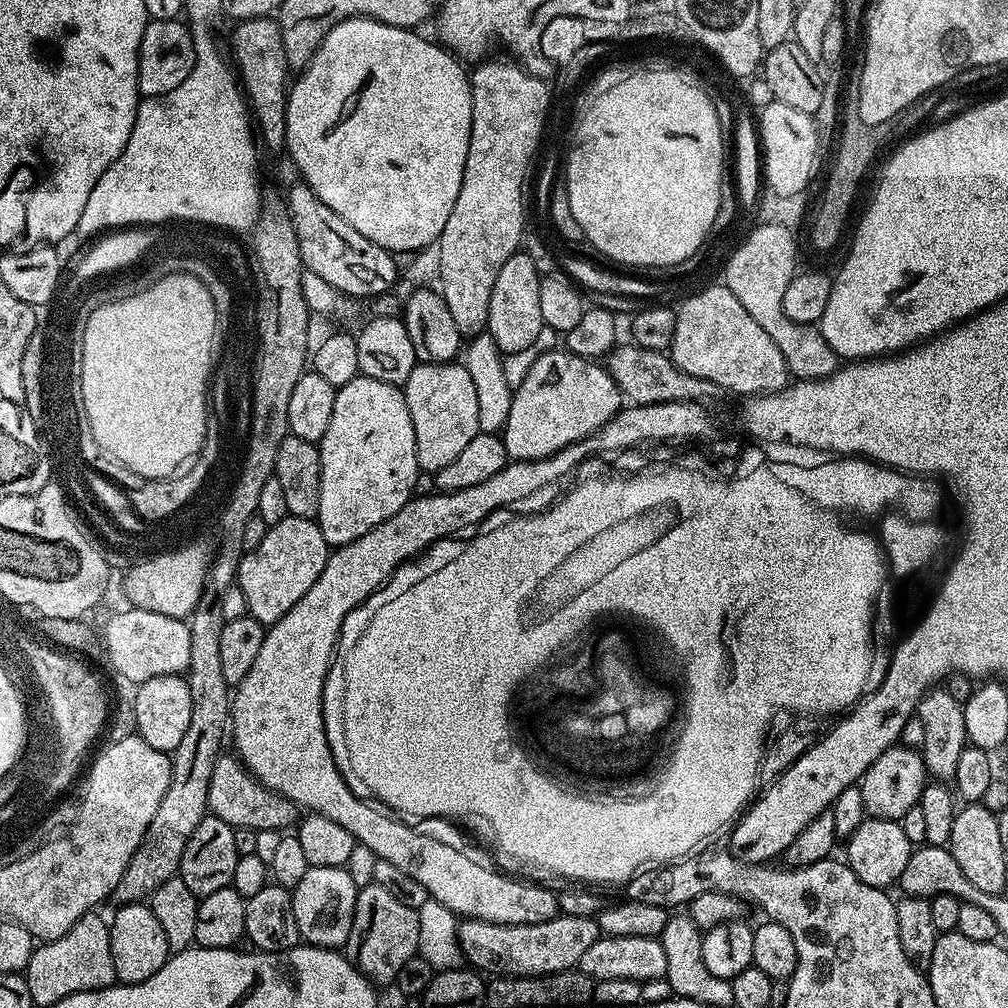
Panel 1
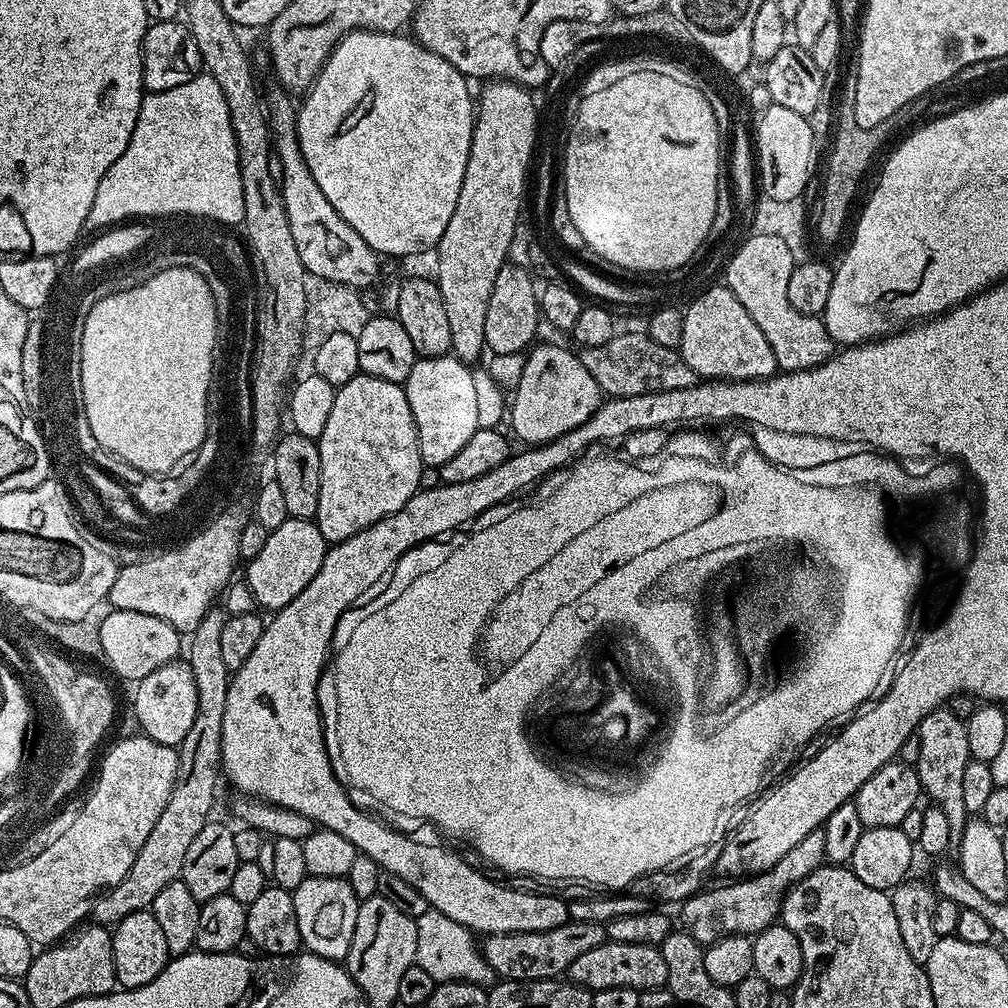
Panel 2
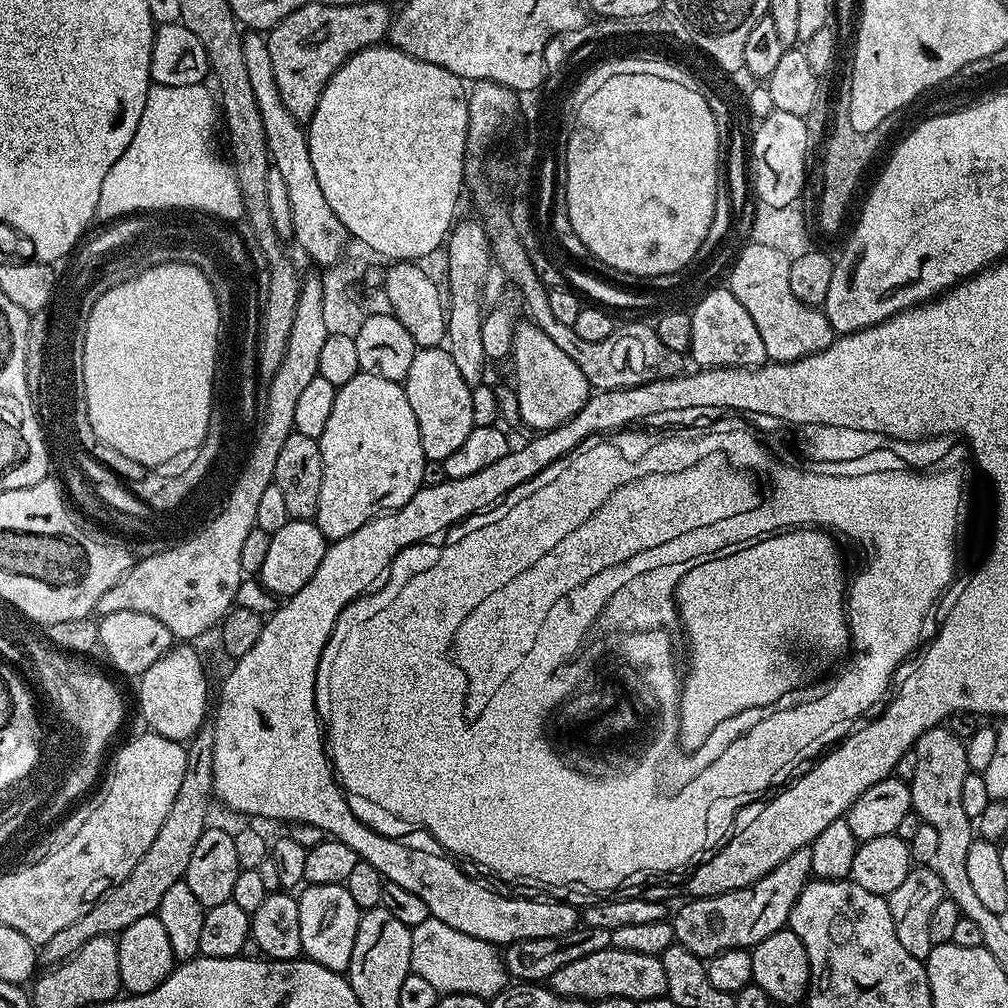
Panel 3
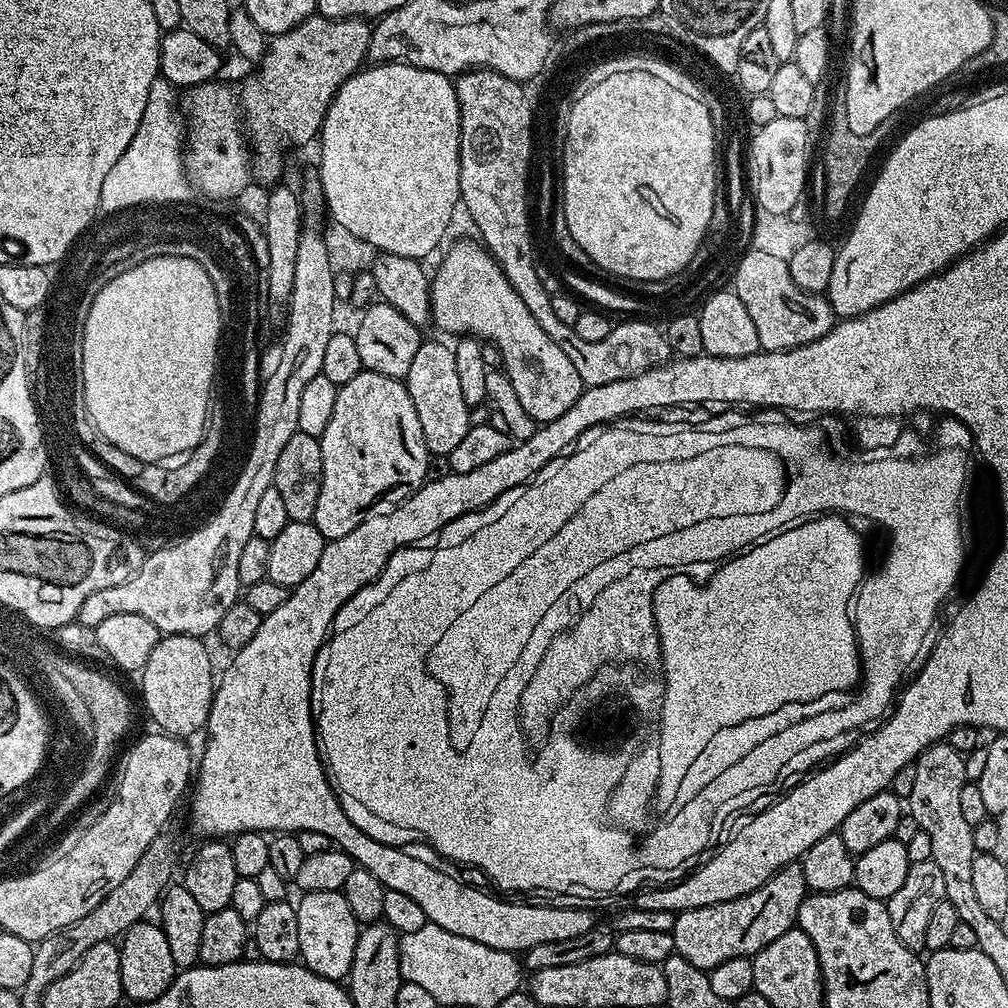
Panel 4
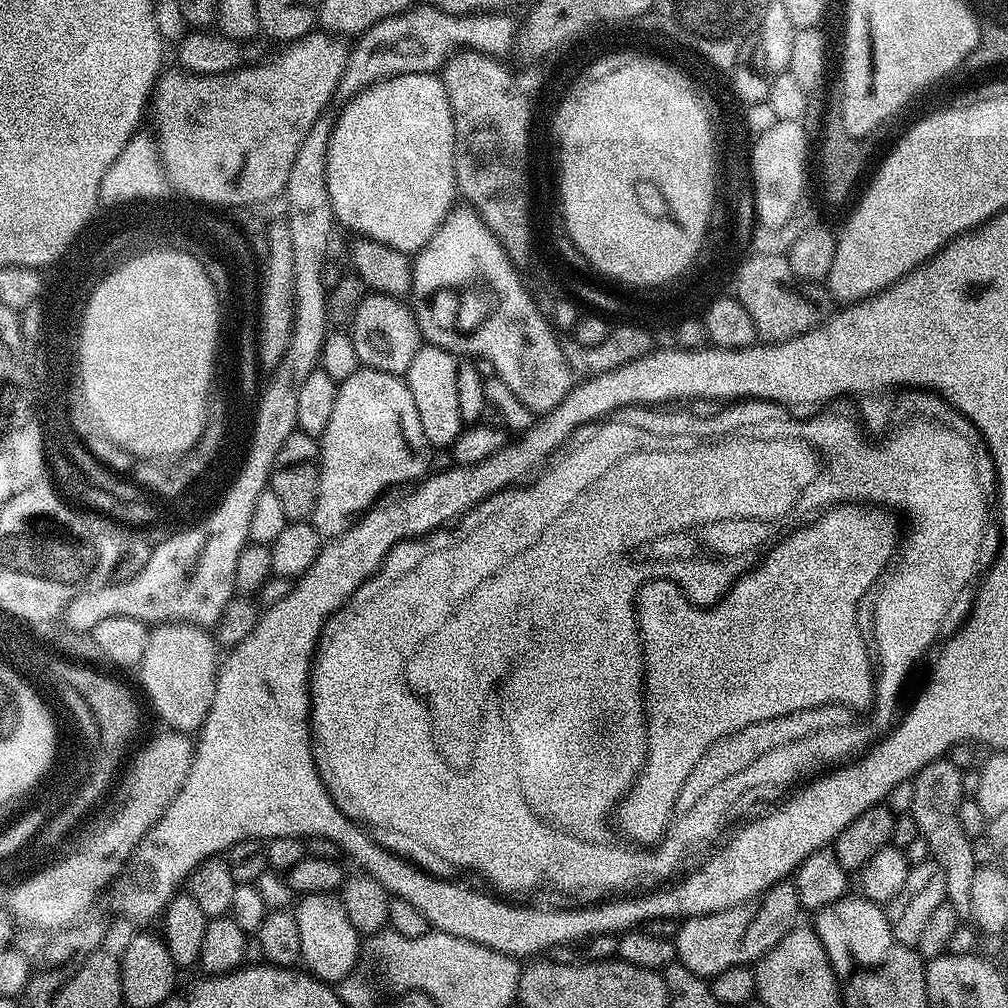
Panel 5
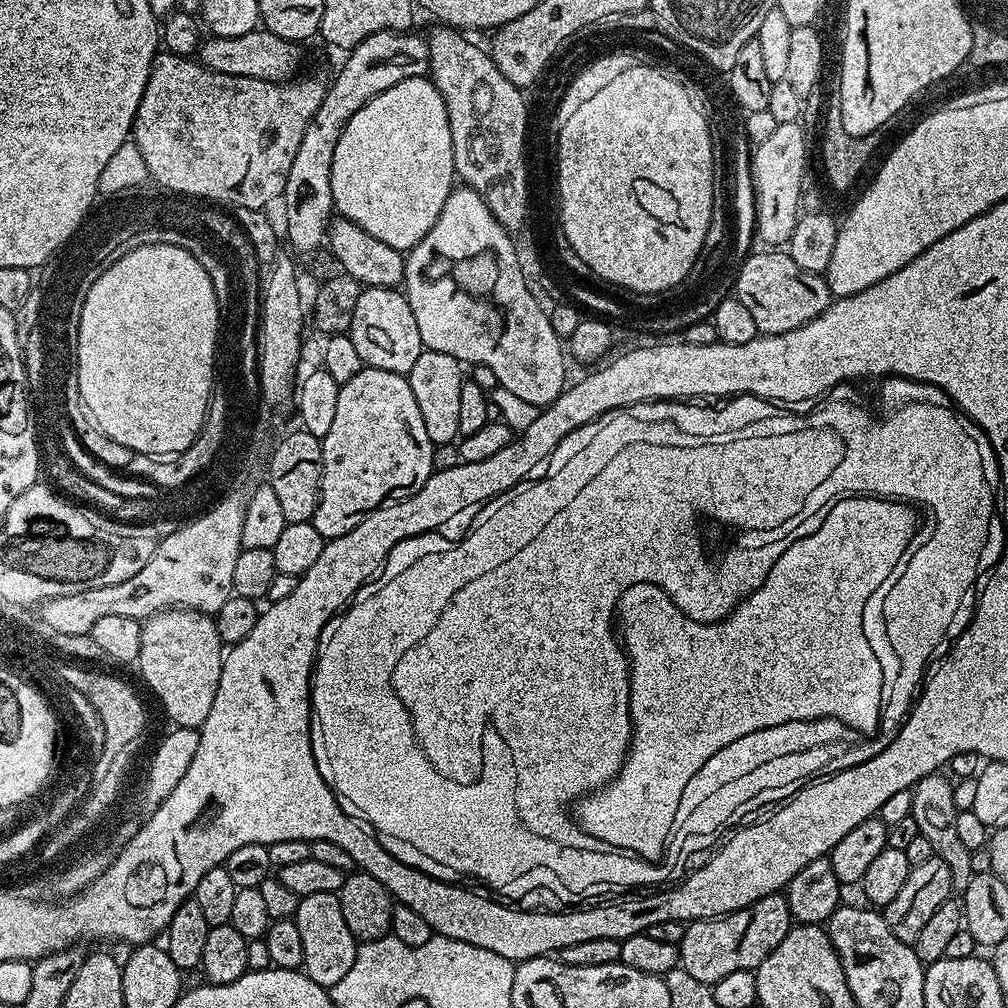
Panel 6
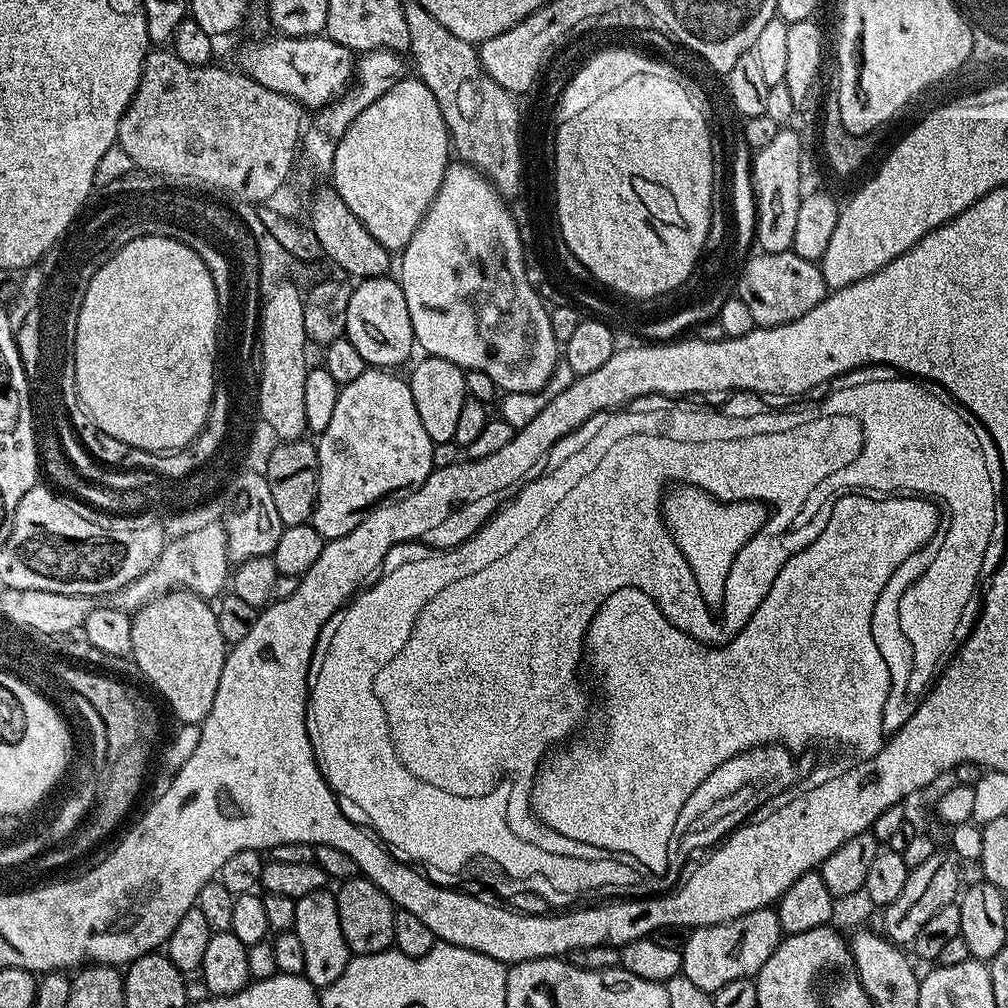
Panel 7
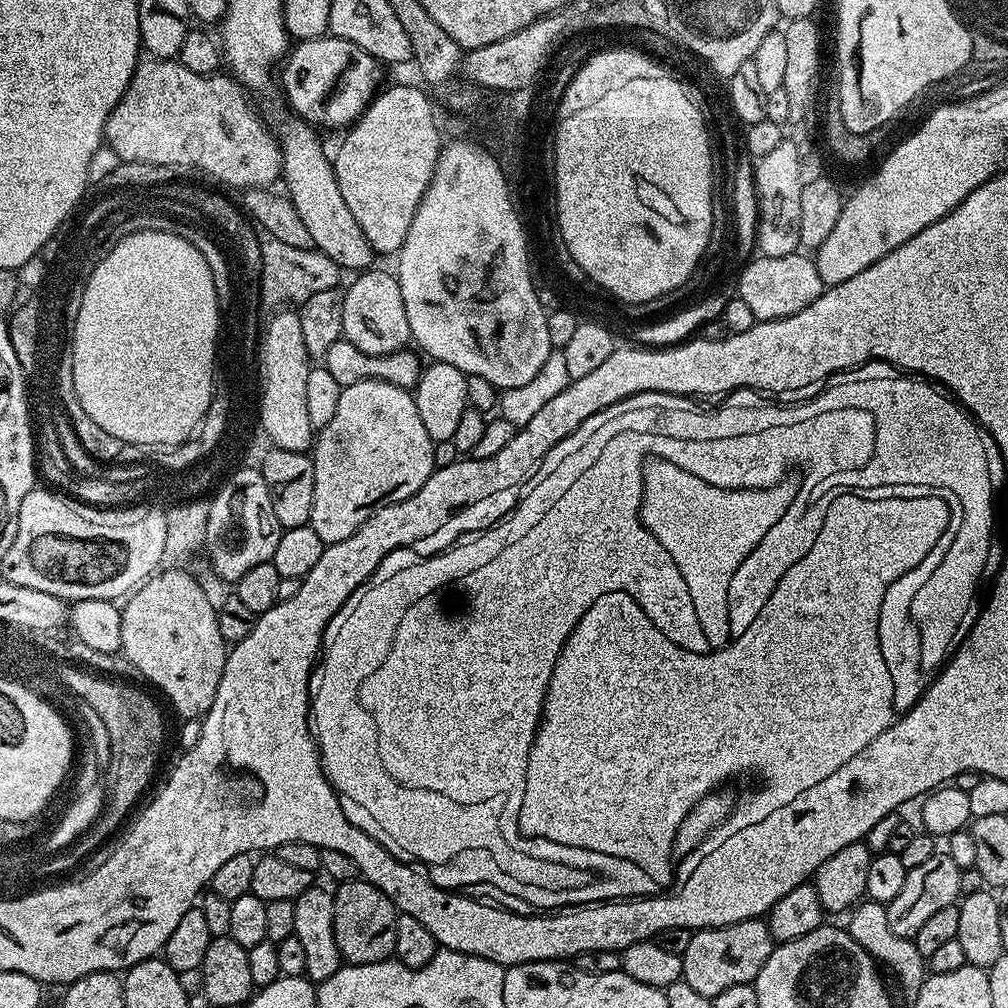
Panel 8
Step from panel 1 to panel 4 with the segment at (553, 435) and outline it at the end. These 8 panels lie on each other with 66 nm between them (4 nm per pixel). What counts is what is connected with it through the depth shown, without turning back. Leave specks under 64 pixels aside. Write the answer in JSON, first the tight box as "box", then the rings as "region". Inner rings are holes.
{"box":[428,239,585,425],"region":[[[479,239],[458,241],[441,258],[436,273],[434,271],[431,273],[430,285],[432,292],[428,297],[432,303],[431,323],[437,324],[444,332],[457,332],[455,334],[457,337],[464,338],[471,334],[489,345],[498,347],[503,360],[503,371],[513,383],[514,391],[518,394],[523,409],[530,414],[530,418],[541,425],[546,425],[554,418],[566,414],[566,410],[570,410],[570,406],[578,402],[578,398],[585,390],[585,385],[574,370],[573,363],[566,358],[565,351],[560,350],[557,343],[546,334],[546,331],[542,330],[541,326],[538,326],[538,322],[527,310],[525,303],[515,293],[514,287],[507,281],[499,262]]]}

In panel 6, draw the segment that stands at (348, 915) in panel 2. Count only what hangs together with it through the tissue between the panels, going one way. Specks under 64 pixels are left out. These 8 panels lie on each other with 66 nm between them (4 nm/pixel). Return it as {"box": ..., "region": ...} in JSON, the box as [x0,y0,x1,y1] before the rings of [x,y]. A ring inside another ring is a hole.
{"box":[294,892,358,990],"region":[[[331,892],[300,897],[294,919],[302,937],[302,971],[323,988],[331,990],[334,982],[339,982],[350,971],[350,966],[354,966],[358,947],[356,936],[350,934],[350,926],[346,926],[346,918],[342,918],[339,895]]]}

